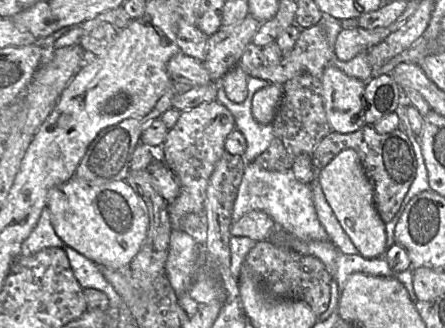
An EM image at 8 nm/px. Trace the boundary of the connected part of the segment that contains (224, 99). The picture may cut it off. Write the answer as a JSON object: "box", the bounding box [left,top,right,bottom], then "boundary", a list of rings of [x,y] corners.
{"box":[216,76,273,163],"boundary":[[[247,76],[247,95],[240,103],[231,101],[220,84],[218,85],[216,100],[233,114],[235,128],[243,134],[246,140],[246,149],[243,157],[247,163],[253,162],[257,156],[264,152],[273,138],[272,124],[259,123],[255,120],[251,111],[254,94],[268,84],[269,82],[266,80]]]}

